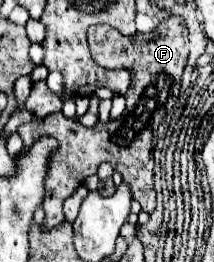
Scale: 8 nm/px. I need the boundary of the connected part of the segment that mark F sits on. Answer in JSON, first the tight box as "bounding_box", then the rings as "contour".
{"bounding_box":[18,16,188,230],"contour":[[[170,16],[162,20],[152,32],[134,36],[122,36],[118,30],[110,26],[90,26],[88,32],[88,46],[92,58],[102,66],[116,66],[116,68],[128,68],[132,74],[132,84],[126,98],[126,110],[118,120],[110,122],[96,122],[96,126],[86,128],[80,122],[66,118],[62,112],[48,114],[42,120],[22,124],[18,128],[18,134],[26,146],[32,146],[38,138],[50,136],[58,140],[58,148],[52,152],[46,172],[46,196],[42,200],[42,208],[46,212],[46,218],[42,222],[42,230],[52,230],[60,222],[64,222],[62,204],[64,200],[92,174],[96,174],[98,166],[102,162],[110,162],[116,172],[122,174],[126,184],[132,190],[134,200],[142,204],[142,212],[152,212],[156,208],[156,192],[154,192],[154,156],[152,156],[152,144],[154,144],[154,132],[158,130],[160,122],[164,120],[166,112],[174,106],[178,92],[180,92],[180,80],[182,70],[188,58],[188,28],[182,16]]]}

